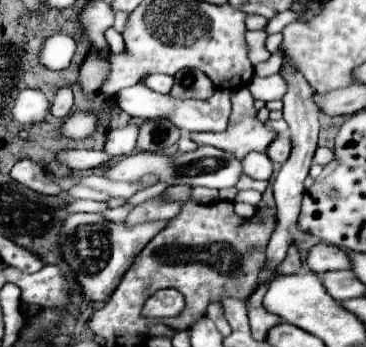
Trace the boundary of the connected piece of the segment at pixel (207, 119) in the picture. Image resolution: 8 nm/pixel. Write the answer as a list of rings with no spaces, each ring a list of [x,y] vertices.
[[[134,85],[128,89],[122,89],[118,93],[118,105],[132,117],[144,117],[144,119],[168,119],[178,127],[180,131],[188,133],[198,133],[198,131],[224,131],[228,125],[228,115],[230,115],[230,95],[226,89],[218,89],[210,99],[206,101],[196,101],[196,99],[176,99],[170,95],[160,95],[144,85]]]

